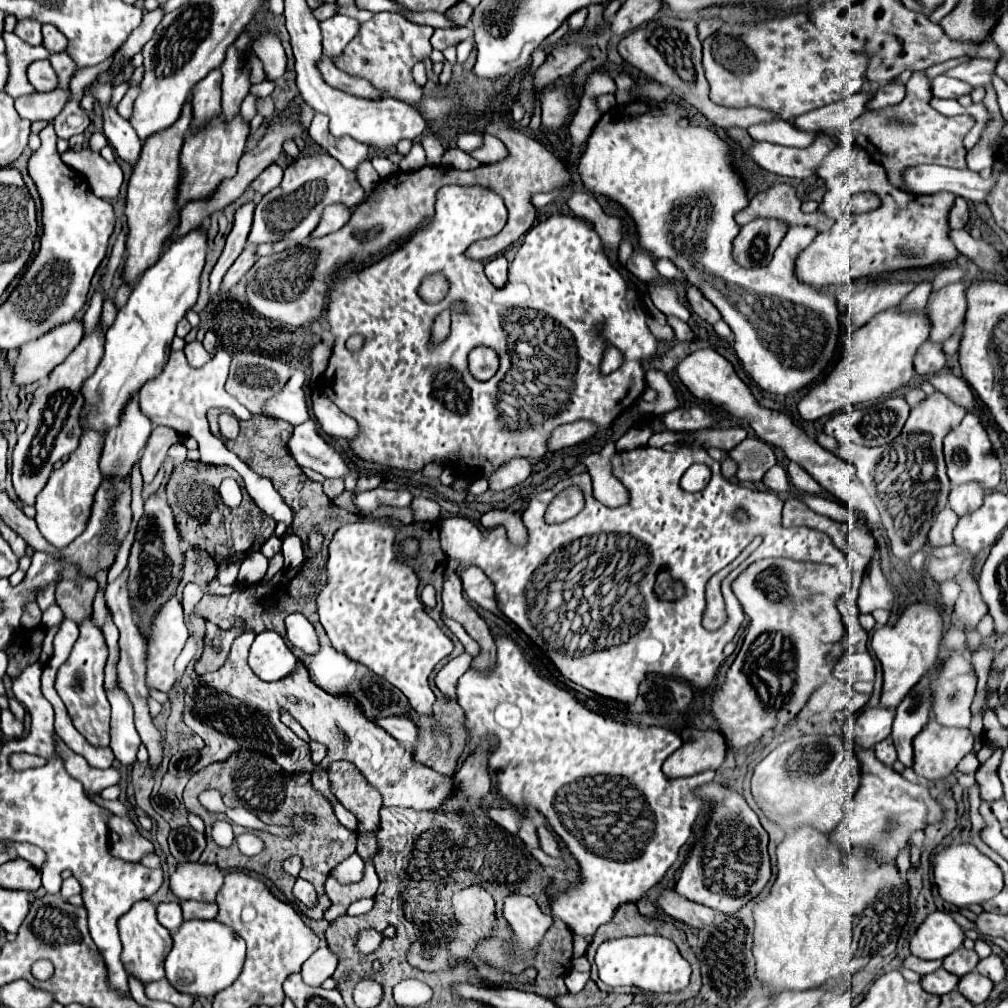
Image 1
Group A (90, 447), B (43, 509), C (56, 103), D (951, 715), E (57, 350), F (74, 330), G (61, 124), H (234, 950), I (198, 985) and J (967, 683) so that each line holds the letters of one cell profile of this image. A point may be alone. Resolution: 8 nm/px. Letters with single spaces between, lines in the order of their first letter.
A B
C
D J
E F
G
H I

